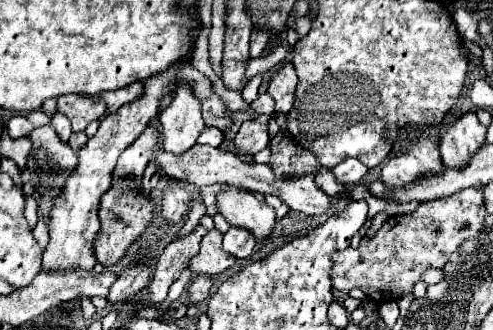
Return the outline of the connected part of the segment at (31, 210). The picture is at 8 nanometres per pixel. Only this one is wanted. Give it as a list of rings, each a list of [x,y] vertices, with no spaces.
[[[32,195],[27,196],[26,201],[28,197],[32,197],[32,200],[29,200],[27,202],[25,206],[24,215],[26,216],[26,220],[28,222],[28,226],[30,226],[30,229],[34,230],[38,221],[38,218],[37,218],[38,206],[36,204],[36,199]]]

